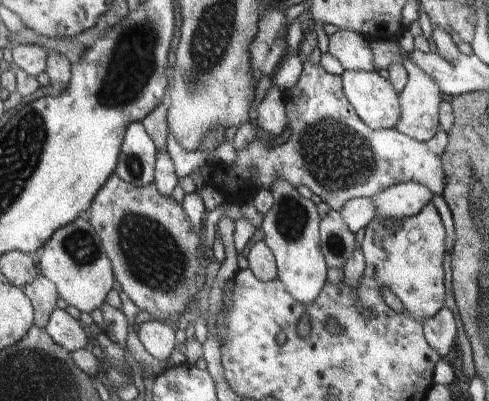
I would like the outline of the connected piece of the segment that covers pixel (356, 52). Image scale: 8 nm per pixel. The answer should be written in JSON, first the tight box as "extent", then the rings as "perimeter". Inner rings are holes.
{"extent":[327,29,377,72],"perimeter":[[[340,29],[329,35],[327,53],[334,56],[346,72],[348,70],[377,72],[369,41],[357,32]]]}

